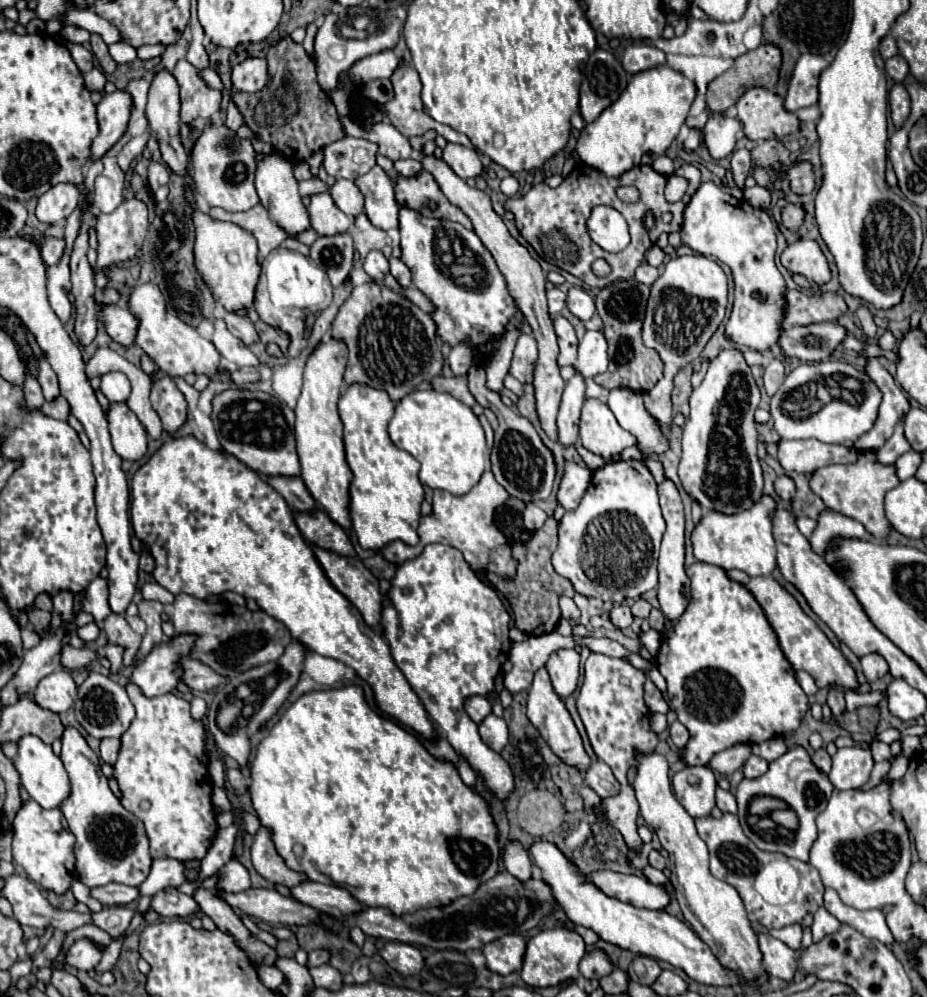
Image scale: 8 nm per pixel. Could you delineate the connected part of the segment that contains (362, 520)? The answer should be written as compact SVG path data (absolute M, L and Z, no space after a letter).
M353 384L345 386L339 398L339 416L345 426L345 458L353 472L349 484L349 518L361 548L381 550L393 540L415 546L419 542L417 526L421 518L423 486L417 478L417 460L405 450L393 446L387 424L393 418L395 404L385 390Z

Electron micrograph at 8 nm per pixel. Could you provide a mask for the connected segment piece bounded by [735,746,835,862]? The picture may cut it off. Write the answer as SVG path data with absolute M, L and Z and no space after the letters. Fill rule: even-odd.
M791 746L783 756L779 756L777 760L769 762L769 770L759 776L759 778L745 778L741 780L737 792L735 792L735 798L737 798L737 804L739 804L739 822L741 822L741 828L745 832L745 836L749 840L755 842L757 848L761 850L767 850L767 852L781 852L789 858L797 858L797 860L803 860L807 862L809 860L809 850L813 846L813 842L817 840L817 824L815 824L815 818L821 810L825 810L827 806L827 800L833 792L833 784L829 782L829 776L821 770L817 770L817 766L811 762L811 756L809 752L803 748L803 746ZM755 796L773 796L773 798L783 798L783 802L787 802L795 812L797 812L797 818L799 818L799 828L795 830L795 838L793 842L759 842L759 836L749 828L747 824L747 808L749 808L749 800L755 798Z

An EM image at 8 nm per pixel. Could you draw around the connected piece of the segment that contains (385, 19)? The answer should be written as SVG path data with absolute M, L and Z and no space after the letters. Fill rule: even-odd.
M353 6L347 8L347 28L345 28L345 20L339 18L337 12L331 12L325 16L323 26L319 28L317 36L315 36L315 64L317 64L317 78L319 84L325 92L331 92L339 86L339 74L347 72L353 62L377 54L381 50L391 50L401 38L401 20L385 10L373 10L373 8L363 8L363 6ZM335 46L343 46L343 58L337 60L331 56L331 50Z

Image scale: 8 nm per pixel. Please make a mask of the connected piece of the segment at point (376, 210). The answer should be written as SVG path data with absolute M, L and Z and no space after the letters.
M373 166L365 176L355 180L357 188L365 196L365 214L369 222L381 230L399 226L399 204L393 194L393 180L381 166Z

